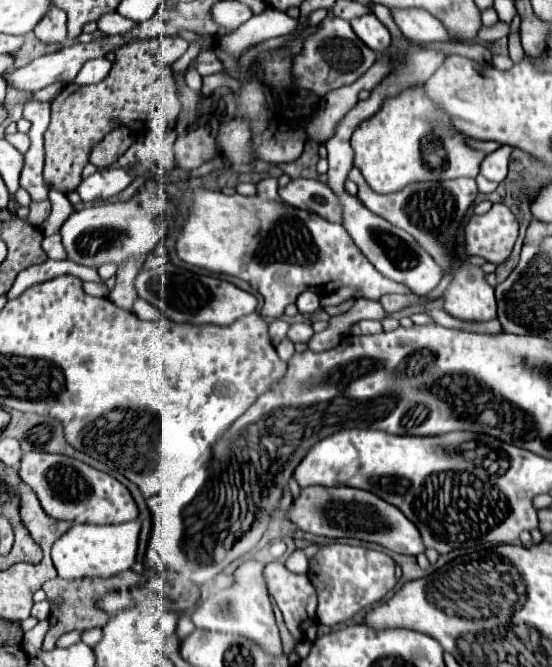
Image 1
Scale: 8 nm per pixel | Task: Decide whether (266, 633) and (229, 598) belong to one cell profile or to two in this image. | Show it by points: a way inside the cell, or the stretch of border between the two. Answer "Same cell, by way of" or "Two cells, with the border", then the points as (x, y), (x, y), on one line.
Same cell, by way of (241, 603)

